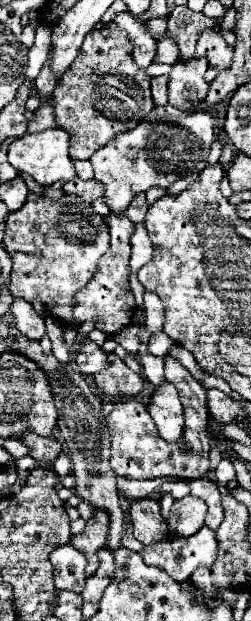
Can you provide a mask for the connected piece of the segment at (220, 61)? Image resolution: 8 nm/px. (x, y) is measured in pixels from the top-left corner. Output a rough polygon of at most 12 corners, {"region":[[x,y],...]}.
{"region":[[205,29],[197,41],[197,57],[213,69],[229,67],[233,49],[219,29]]}

